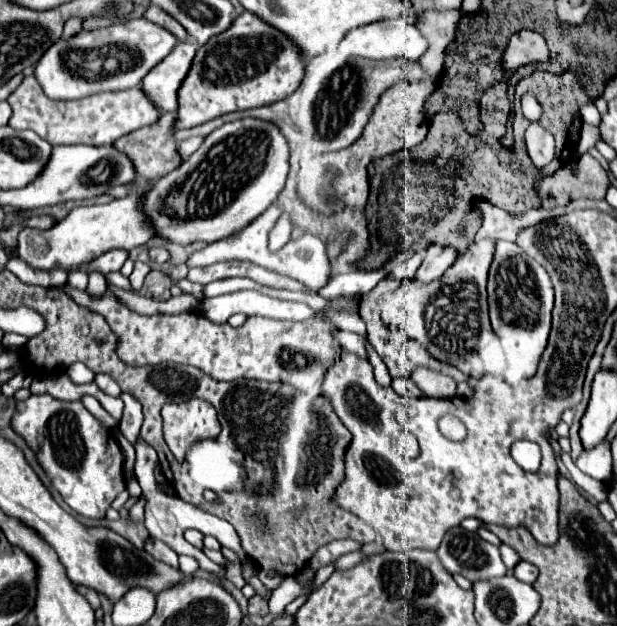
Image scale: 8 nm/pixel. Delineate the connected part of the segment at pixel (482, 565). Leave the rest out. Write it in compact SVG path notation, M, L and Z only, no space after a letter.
M462 526L448 530L436 554L450 574L460 574L470 582L492 580L506 574L498 546L492 546Z

